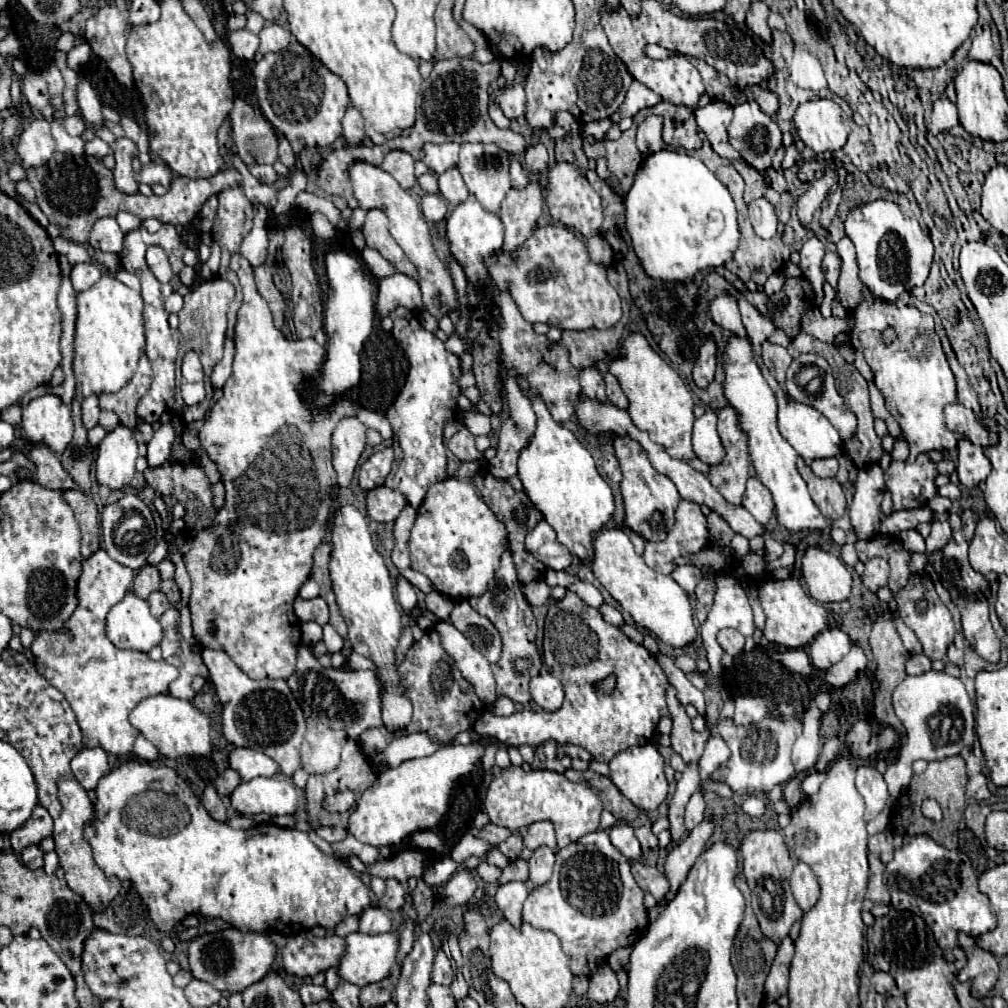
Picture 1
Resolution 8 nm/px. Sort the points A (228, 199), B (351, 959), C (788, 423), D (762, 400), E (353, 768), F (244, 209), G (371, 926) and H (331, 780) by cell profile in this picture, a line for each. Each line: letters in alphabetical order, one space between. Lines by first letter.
A F
B
C
D
E H
G

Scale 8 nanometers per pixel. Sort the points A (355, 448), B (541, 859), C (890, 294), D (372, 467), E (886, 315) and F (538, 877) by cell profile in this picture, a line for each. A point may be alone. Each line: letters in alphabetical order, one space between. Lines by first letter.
A
B F
C
D
E

